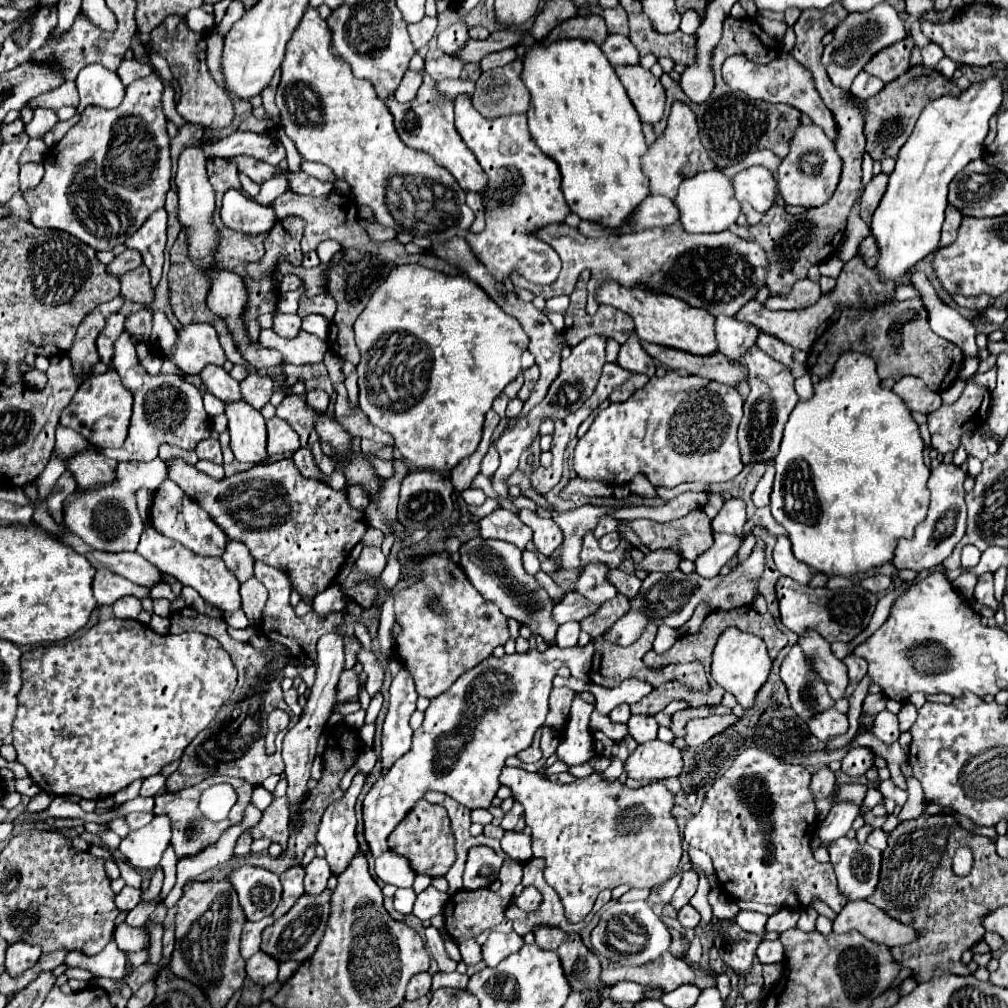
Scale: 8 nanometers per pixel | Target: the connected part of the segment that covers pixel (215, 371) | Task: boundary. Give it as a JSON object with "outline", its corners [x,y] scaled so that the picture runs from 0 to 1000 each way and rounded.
{"outline":[[[213,362],[203,364],[199,368],[199,378],[201,378],[201,382],[205,384],[207,390],[211,390],[213,394],[217,394],[223,400],[239,396],[237,380],[227,370],[223,370],[219,364],[213,364]]]}

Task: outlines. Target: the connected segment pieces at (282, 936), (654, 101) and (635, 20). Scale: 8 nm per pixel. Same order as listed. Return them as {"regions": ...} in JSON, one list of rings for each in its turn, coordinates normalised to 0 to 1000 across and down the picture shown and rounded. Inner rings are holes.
{"regions":[[[[326,882],[320,884],[316,890],[299,888],[285,908],[275,912],[269,920],[265,920],[261,924],[259,943],[269,947],[271,951],[275,951],[277,955],[287,953],[287,951],[303,953],[313,945],[313,941],[314,941],[314,938],[322,926],[324,912],[326,912]]],[[[616,64],[610,70],[626,102],[630,104],[636,120],[644,124],[654,122],[660,108],[660,88],[656,80],[636,64],[628,64],[628,66]]],[[[638,13],[624,15],[624,27],[626,27],[626,41],[632,47],[634,55],[648,53],[650,57],[666,57],[676,64],[688,64],[689,61],[689,37],[680,35],[678,31],[656,35],[648,29],[646,21]]]]}

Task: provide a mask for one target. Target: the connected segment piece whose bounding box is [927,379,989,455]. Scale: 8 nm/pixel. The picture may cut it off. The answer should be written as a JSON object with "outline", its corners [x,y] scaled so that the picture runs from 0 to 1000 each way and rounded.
{"outline":[[[959,378],[957,390],[944,402],[936,402],[926,412],[922,412],[922,428],[926,445],[934,451],[945,449],[951,443],[953,432],[969,426],[979,416],[981,406],[981,386]]]}

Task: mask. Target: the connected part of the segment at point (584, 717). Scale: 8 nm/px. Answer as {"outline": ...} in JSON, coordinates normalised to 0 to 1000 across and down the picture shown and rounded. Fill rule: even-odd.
{"outline":[[[570,688],[564,717],[553,741],[553,751],[563,759],[578,759],[586,751],[590,751],[588,731],[584,727],[584,709],[588,707],[588,703],[588,699],[584,699]]]}

